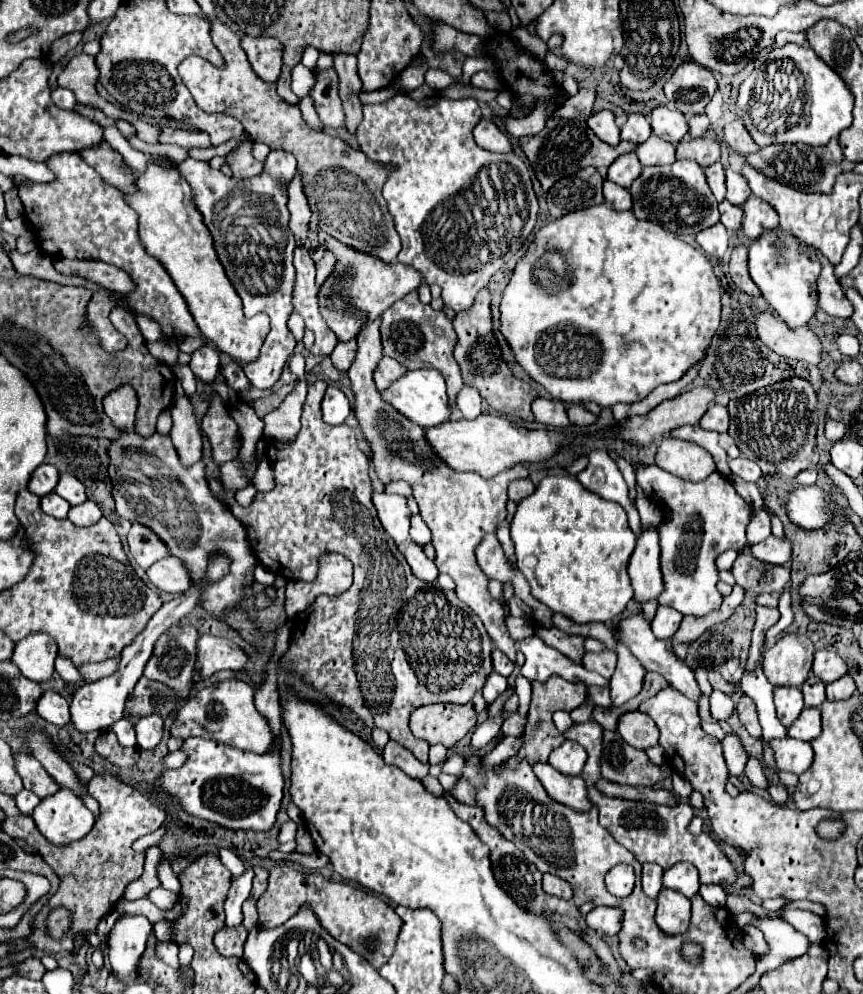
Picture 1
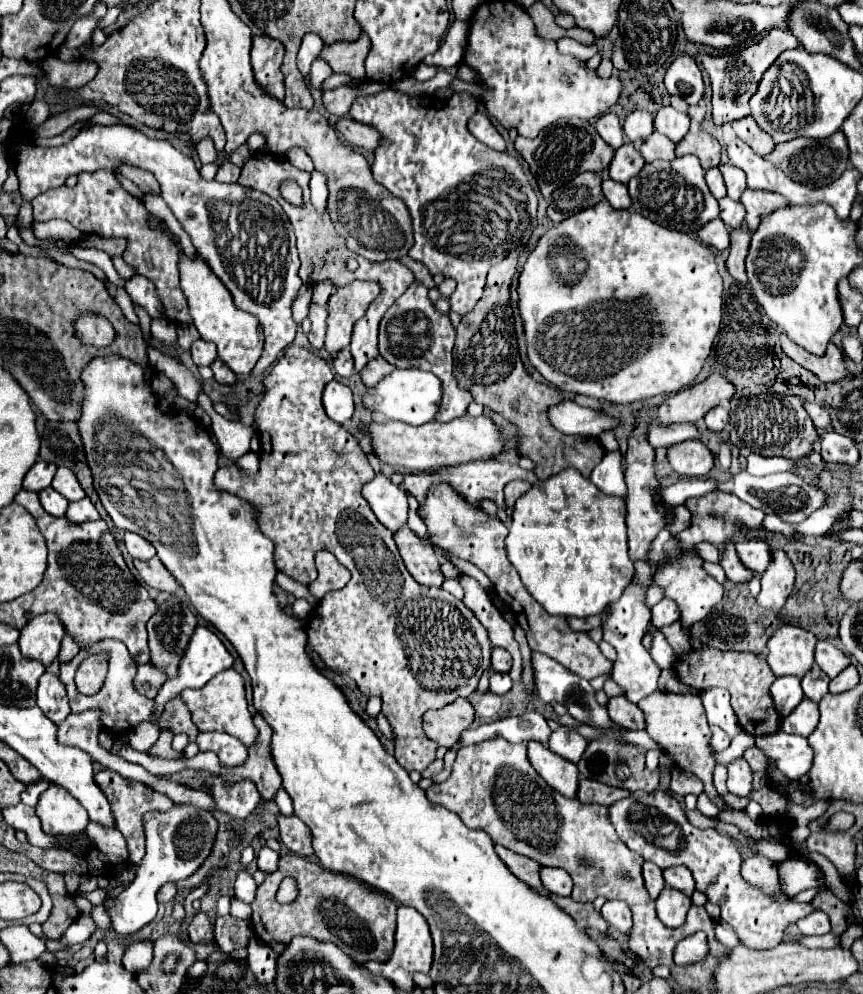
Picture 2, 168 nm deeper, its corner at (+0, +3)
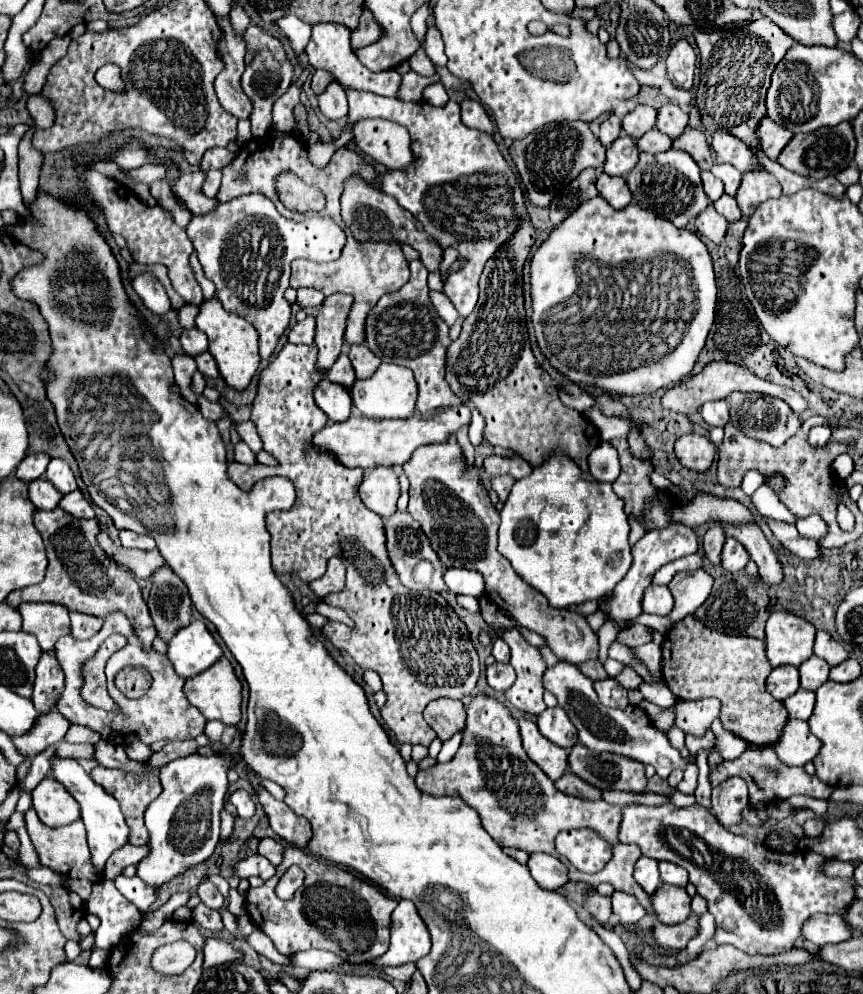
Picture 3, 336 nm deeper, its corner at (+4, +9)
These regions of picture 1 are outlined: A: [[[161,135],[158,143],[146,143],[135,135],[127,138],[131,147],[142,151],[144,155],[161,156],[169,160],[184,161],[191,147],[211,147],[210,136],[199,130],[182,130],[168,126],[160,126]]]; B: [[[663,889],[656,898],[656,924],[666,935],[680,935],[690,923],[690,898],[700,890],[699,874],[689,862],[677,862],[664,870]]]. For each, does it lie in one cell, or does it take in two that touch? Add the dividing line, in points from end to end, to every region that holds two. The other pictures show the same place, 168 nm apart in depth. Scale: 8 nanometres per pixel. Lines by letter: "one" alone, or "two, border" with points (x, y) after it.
A: two, border (159, 142), (179, 144), (187, 149)
B: two, border (663, 888), (677, 890), (688, 899)

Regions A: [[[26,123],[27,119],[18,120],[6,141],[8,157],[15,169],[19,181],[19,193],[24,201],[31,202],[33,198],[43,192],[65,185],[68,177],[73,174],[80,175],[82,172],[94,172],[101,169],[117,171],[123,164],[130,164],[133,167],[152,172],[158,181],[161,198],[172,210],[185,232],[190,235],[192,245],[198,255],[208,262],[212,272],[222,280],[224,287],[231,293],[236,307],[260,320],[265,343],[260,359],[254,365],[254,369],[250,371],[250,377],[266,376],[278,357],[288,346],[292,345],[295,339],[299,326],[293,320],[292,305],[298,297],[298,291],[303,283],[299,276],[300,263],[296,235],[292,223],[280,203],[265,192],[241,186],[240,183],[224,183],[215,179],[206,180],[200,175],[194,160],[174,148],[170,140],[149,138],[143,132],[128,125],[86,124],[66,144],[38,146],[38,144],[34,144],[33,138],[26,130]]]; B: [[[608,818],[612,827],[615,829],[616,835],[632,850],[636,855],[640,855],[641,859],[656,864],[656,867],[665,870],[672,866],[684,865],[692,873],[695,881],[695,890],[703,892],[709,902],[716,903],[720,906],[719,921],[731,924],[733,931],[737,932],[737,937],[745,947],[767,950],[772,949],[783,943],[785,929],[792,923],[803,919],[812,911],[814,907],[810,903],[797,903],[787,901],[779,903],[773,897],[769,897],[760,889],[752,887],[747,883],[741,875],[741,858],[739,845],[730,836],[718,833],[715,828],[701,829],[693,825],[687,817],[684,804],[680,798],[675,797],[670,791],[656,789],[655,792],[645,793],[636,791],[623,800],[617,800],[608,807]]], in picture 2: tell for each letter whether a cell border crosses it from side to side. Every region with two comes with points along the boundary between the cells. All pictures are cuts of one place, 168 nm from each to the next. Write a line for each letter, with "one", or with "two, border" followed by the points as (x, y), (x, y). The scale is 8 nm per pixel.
A: one
B: one

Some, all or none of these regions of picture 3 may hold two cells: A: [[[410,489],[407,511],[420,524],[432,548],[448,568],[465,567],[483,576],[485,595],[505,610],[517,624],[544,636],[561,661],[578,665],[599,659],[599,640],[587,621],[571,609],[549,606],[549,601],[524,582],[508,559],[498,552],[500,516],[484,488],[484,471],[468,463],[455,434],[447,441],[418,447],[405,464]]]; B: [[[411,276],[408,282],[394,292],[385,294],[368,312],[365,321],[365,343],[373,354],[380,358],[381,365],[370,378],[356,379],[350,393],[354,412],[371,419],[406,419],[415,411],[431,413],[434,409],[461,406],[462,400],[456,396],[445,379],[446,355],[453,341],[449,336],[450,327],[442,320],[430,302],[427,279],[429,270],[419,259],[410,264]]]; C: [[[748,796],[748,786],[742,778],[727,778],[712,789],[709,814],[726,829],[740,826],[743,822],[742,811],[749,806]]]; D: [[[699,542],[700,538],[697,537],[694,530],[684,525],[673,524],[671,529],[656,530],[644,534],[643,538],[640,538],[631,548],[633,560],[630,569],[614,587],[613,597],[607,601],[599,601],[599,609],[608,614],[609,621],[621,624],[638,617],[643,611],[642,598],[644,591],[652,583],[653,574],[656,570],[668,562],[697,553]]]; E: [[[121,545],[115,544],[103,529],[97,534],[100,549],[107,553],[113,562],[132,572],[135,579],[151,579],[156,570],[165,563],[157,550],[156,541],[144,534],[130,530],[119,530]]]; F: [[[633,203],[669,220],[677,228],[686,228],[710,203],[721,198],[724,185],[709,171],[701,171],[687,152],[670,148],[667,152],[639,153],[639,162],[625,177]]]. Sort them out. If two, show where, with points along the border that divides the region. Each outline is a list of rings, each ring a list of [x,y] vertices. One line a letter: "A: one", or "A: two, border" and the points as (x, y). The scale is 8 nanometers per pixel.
A: one
B: two, border (381, 363), (389, 362), (404, 365), (412, 372), (417, 384), (415, 410)
C: one
D: one
E: two, border (121, 545), (128, 548), (145, 550), (156, 549)
F: two, border (701, 171), (701, 185), (711, 202)

